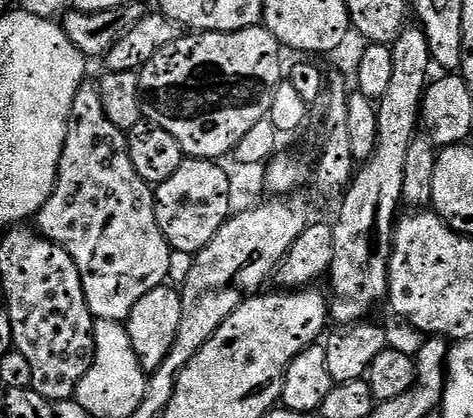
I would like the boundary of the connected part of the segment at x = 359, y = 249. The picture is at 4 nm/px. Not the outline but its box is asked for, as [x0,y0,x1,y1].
[328,26,432,326]

